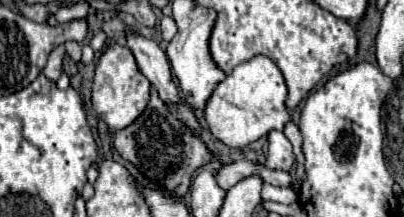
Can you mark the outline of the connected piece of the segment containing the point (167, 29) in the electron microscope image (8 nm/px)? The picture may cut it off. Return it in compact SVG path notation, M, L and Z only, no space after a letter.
M163 17L161 23L159 23L159 27L161 27L161 37L163 37L165 41L171 41L173 35L175 35L175 31L177 31L173 17Z

